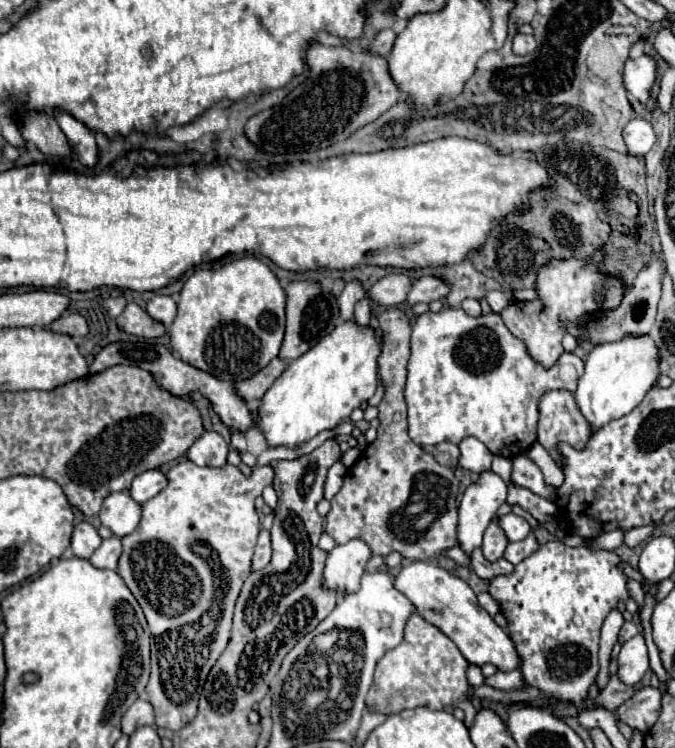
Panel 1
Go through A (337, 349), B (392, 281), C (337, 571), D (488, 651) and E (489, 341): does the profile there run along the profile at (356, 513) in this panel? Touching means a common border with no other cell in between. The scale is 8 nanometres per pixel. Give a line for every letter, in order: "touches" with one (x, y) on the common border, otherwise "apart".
A: touches (380, 354)
B: touches (388, 307)
C: touches (359, 538)
D: touches (422, 561)
E: touches (404, 393)

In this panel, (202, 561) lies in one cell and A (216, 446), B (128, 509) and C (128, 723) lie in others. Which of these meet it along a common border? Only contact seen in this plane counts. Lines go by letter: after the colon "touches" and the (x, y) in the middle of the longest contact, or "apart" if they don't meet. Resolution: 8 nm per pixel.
A: touches (203, 465)
B: touches (137, 525)
C: touches (152, 708)

